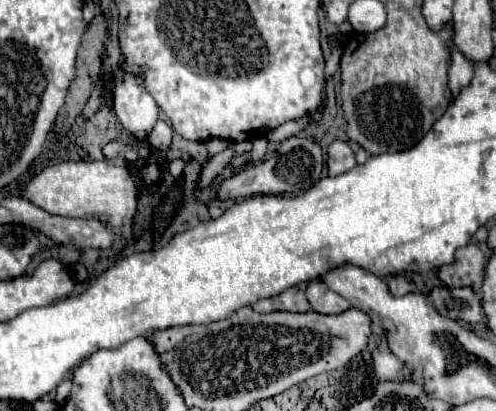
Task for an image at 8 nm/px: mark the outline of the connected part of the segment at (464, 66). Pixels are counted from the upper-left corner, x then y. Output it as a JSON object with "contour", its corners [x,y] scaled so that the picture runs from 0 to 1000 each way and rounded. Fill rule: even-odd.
{"contour":[[[923,117],[907,122],[907,161],[903,161],[903,209],[911,219],[911,229],[919,234],[919,224],[927,224],[927,214],[944,209],[952,195],[952,146],[944,136],[935,136]]]}

